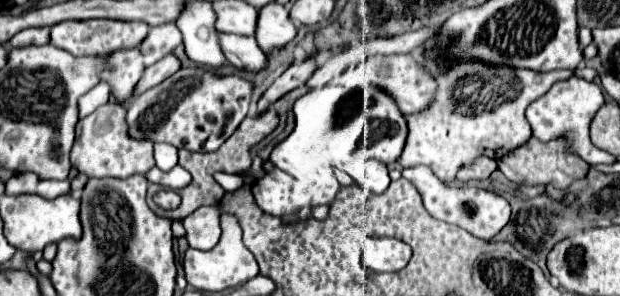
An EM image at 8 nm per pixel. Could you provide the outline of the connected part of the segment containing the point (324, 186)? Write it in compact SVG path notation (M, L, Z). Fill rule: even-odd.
M342 85L310 89L304 99L294 103L294 115L294 131L270 153L270 161L276 169L252 185L256 205L276 217L294 213L300 207L314 207L304 205L304 197L318 197L318 205L330 205L340 189L330 167L336 167L336 157L342 155L342 151L392 163L400 157L408 133L406 121L396 103L374 87L346 93L342 93Z

